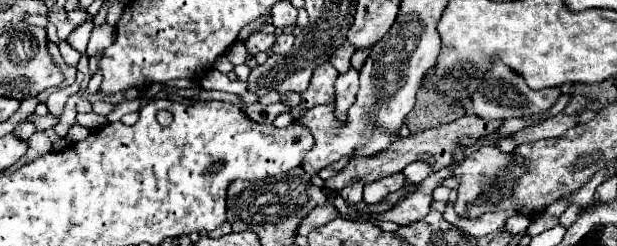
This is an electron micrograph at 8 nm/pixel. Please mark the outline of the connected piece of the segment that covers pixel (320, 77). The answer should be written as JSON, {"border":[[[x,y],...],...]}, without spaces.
{"border":[[[325,63],[315,69],[311,77],[311,85],[305,93],[301,93],[301,107],[315,107],[323,103],[335,103],[335,81],[339,77],[339,71],[331,65]]]}

